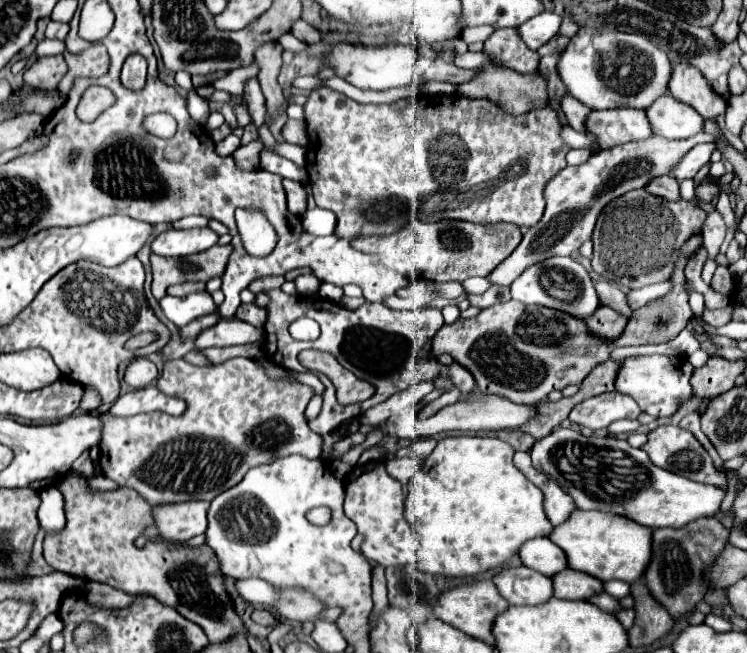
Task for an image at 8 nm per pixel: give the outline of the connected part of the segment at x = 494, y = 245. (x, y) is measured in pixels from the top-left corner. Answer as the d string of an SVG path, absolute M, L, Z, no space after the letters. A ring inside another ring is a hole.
M412 221L408 223L400 233L390 235L390 237L380 237L380 249L378 251L378 237L358 237L352 239L352 245L364 253L380 255L382 263L386 267L394 267L398 259L398 243L402 239L414 241L418 249L408 251L406 255L406 271L400 271L412 279L430 279L430 281L464 281L468 277L488 277L500 265L520 243L522 233L516 225L510 223L498 223L498 225L476 225L476 223L466 223L466 221L436 221L436 223L422 223L422 221Z

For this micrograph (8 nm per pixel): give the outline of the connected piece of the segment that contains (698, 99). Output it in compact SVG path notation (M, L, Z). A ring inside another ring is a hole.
M678 63L674 65L670 79L670 93L682 101L692 105L704 119L716 119L726 113L728 101L712 91L708 79L692 65Z

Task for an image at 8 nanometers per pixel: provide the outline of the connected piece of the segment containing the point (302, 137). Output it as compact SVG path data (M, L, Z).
M286 121L286 125L284 125L284 139L288 143L308 147L309 139L306 123L304 121Z

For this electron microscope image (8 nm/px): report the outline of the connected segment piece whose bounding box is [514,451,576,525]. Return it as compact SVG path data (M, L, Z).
M516 451L514 453L514 465L534 483L542 489L544 493L544 509L546 509L546 515L550 519L552 525L560 525L564 523L570 515L572 515L572 509L576 509L576 503L572 501L572 497L568 497L568 493L564 493L554 481L550 481L544 473L538 473L532 463L530 463L530 455L528 453L522 453L522 451Z

